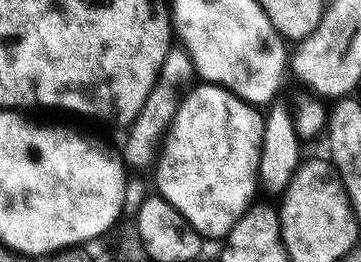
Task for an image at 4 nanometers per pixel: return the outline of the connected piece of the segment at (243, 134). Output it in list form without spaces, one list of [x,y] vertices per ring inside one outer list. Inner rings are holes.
[[[195,84],[183,97],[166,130],[166,136],[162,138],[158,156],[152,166],[154,185],[158,188],[155,189],[157,196],[172,203],[172,207],[176,207],[176,211],[188,219],[188,223],[202,238],[225,239],[232,231],[236,219],[240,219],[240,215],[244,215],[244,211],[255,200],[254,192],[259,192],[258,164],[265,130],[263,114],[255,106],[241,101],[235,93],[228,92],[220,85]]]

